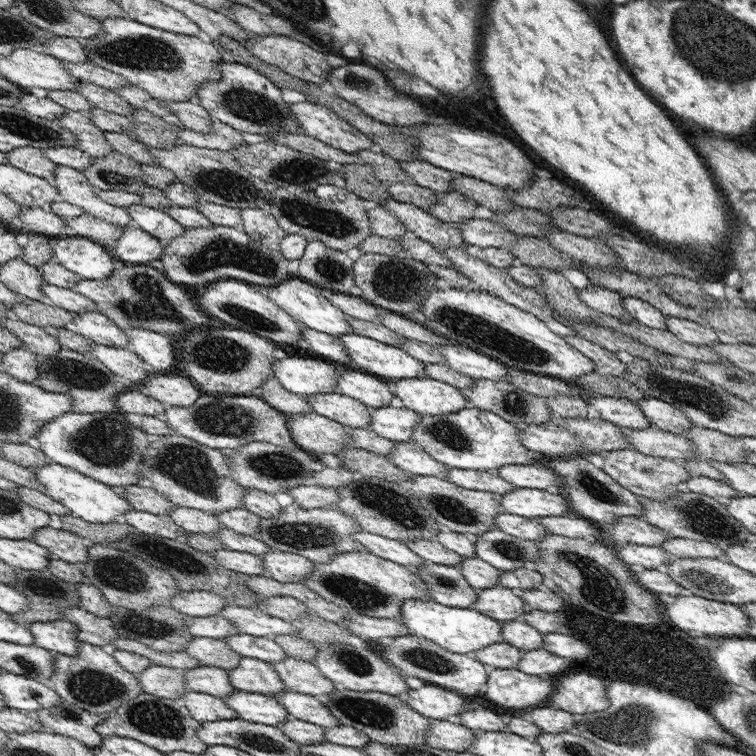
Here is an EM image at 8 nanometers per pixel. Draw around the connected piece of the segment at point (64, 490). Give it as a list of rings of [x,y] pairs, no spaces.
[[[49,462],[45,466],[34,467],[32,472],[34,480],[43,486],[43,492],[52,500],[60,502],[68,510],[71,518],[77,517],[101,524],[120,521],[123,514],[132,510],[129,502],[121,498],[119,491],[115,492],[113,487],[97,482],[76,470]]]

